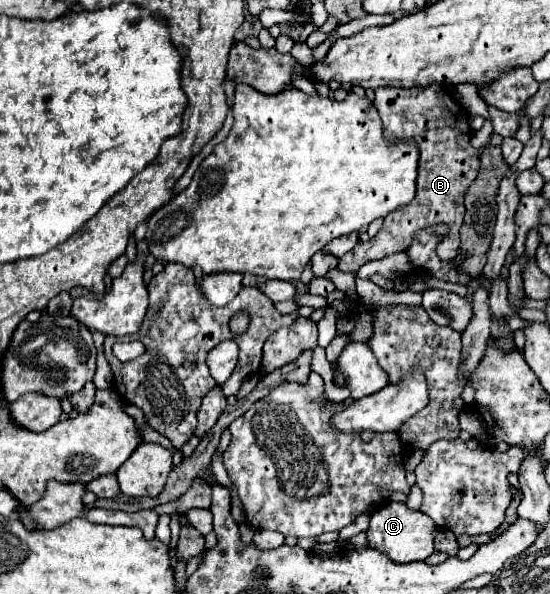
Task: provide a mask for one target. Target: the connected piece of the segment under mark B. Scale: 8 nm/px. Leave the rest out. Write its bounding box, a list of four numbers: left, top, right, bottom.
[339,85,481,273]

